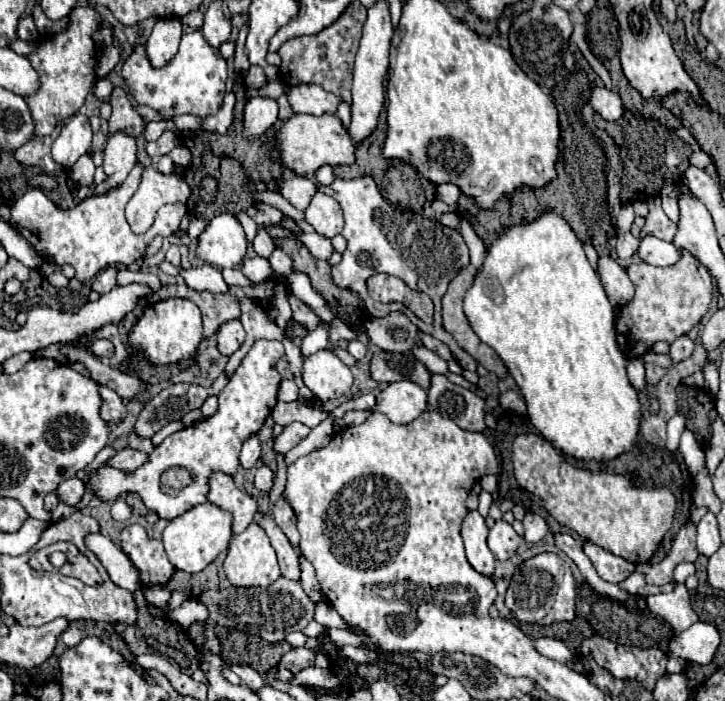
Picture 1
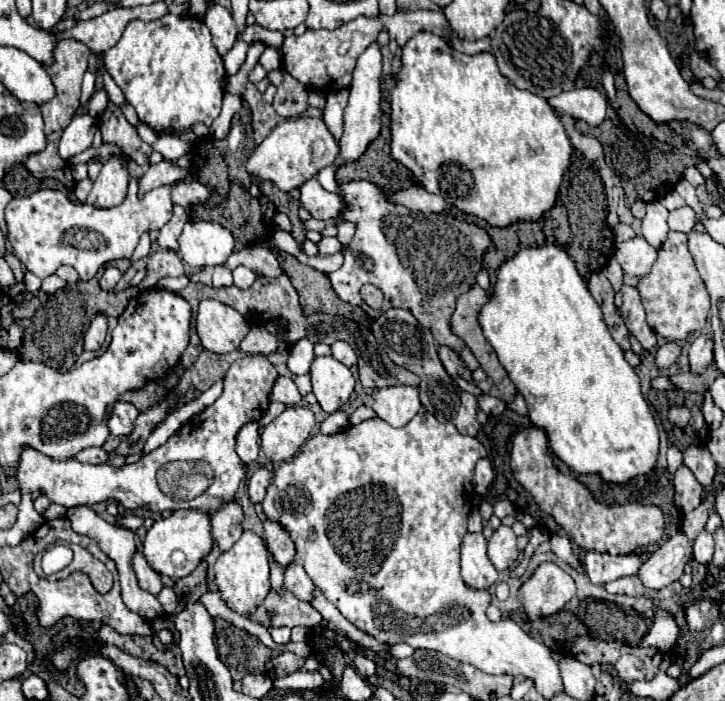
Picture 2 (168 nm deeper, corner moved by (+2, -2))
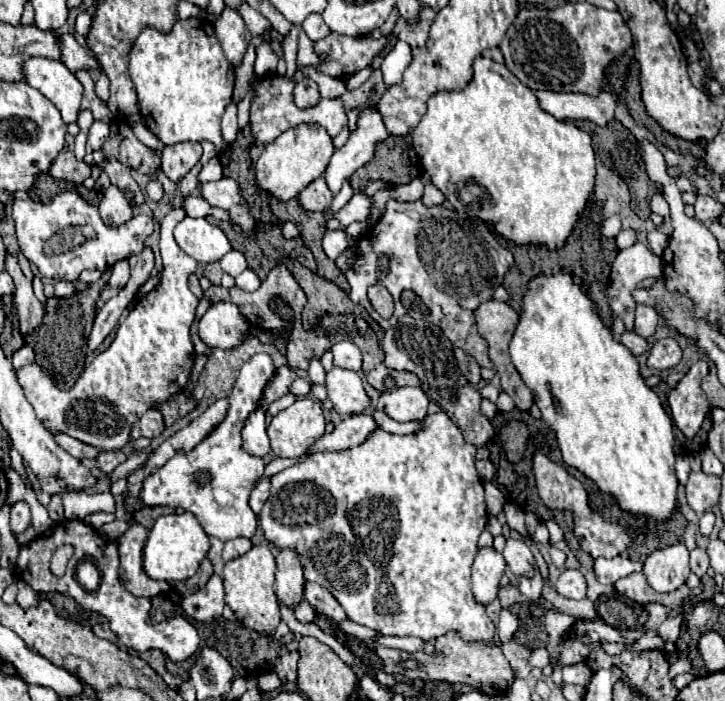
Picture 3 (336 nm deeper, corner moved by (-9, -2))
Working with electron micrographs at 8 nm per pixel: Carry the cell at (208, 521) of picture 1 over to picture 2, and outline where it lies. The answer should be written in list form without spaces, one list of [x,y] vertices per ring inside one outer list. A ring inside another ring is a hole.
[[[179,509],[173,511],[169,517],[157,519],[143,541],[143,555],[149,563],[149,567],[159,573],[173,579],[187,577],[199,561],[211,551],[213,537],[211,537],[211,521],[207,515],[197,513],[195,509]]]

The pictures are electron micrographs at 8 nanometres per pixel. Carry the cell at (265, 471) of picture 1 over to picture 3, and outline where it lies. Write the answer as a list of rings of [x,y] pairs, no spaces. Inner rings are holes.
[[[262,477],[262,479],[256,483],[256,487],[254,487],[252,495],[250,495],[250,507],[252,507],[252,511],[254,511],[256,515],[262,511],[262,505],[266,503],[268,497],[270,497],[270,479],[268,479],[268,477]]]

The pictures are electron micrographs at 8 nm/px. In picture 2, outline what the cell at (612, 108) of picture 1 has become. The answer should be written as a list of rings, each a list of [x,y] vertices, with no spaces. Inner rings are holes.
[[[593,87],[561,93],[547,99],[547,103],[557,115],[571,115],[573,119],[583,119],[589,125],[601,125],[607,111],[607,97]]]

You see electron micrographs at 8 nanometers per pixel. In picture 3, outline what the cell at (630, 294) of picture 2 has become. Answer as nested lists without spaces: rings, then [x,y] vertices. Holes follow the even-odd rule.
[[[636,305],[636,333],[644,339],[654,337],[658,327],[658,313],[650,305]]]

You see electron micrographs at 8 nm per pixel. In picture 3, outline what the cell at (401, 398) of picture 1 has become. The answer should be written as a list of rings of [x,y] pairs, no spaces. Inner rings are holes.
[[[400,387],[396,391],[384,391],[378,399],[378,407],[384,409],[394,421],[422,421],[428,409],[428,397],[420,387]]]

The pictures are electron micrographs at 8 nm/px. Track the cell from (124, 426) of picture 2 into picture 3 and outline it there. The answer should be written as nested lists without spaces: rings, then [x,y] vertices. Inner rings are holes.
[[[148,409],[148,411],[136,421],[136,425],[132,425],[130,439],[138,439],[138,437],[158,437],[162,431],[164,431],[164,421],[162,421],[160,411]]]

